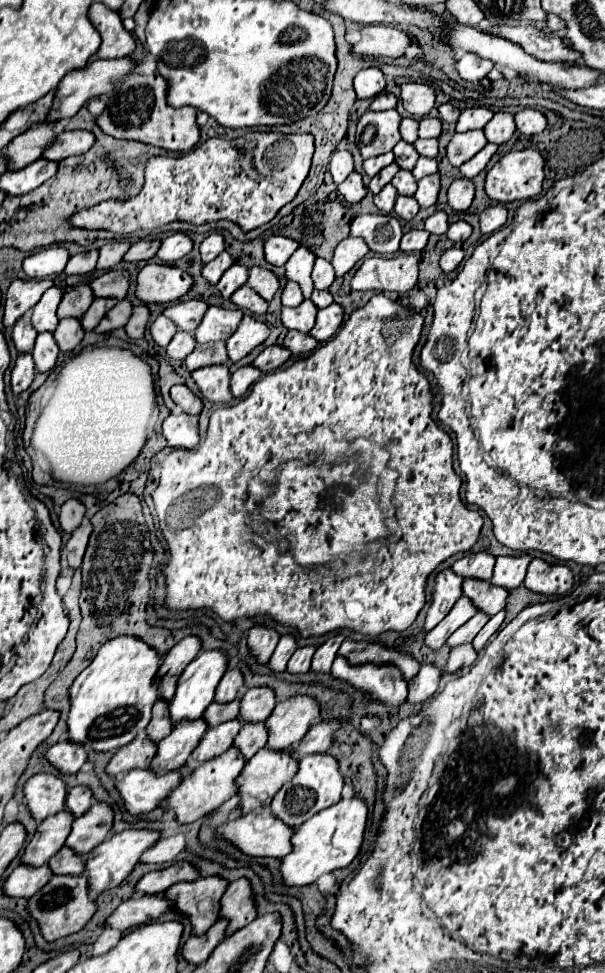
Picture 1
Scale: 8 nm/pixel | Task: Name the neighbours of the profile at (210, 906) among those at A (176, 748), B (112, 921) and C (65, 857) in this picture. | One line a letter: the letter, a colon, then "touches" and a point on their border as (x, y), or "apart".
A: apart
B: touches (166, 899)
C: apart

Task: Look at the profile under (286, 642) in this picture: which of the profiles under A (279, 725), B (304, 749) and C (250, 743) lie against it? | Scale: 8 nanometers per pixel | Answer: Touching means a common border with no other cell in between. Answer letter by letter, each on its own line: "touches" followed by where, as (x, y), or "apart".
A: apart
B: apart
C: apart

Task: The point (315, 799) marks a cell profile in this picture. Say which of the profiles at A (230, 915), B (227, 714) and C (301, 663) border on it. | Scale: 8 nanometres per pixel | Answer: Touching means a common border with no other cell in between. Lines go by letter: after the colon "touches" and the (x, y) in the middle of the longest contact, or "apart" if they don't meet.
A: apart
B: apart
C: apart

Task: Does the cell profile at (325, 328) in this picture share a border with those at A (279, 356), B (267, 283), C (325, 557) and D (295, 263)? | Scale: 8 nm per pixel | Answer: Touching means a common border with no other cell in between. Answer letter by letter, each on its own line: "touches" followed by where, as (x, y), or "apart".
A: apart
B: apart
C: touches (333, 334)
D: apart

